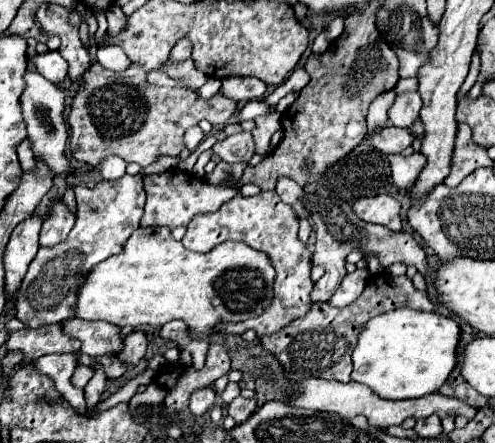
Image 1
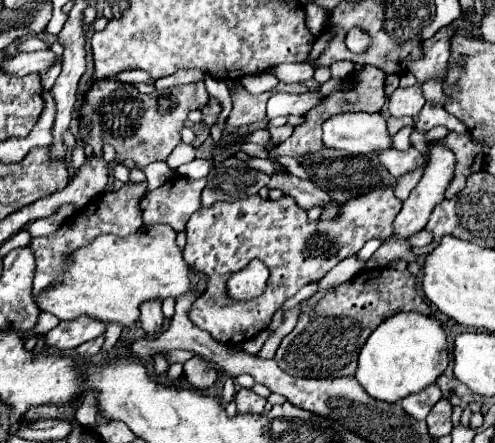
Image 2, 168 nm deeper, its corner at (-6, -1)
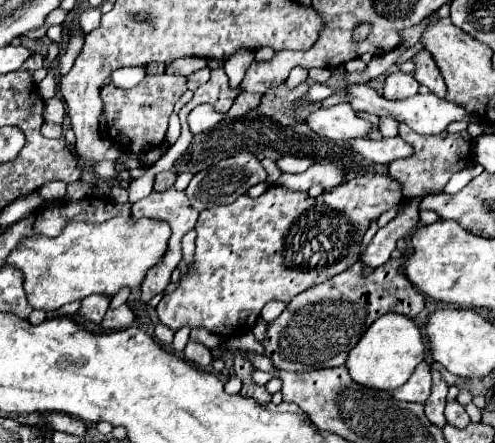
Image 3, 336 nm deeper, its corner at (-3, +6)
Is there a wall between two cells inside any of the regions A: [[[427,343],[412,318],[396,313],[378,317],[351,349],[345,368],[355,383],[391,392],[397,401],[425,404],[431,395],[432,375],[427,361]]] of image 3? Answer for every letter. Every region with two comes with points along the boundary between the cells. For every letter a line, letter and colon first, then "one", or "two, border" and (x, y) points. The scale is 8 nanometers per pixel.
A: two, border (426, 359), (414, 369), (405, 382), (389, 391)

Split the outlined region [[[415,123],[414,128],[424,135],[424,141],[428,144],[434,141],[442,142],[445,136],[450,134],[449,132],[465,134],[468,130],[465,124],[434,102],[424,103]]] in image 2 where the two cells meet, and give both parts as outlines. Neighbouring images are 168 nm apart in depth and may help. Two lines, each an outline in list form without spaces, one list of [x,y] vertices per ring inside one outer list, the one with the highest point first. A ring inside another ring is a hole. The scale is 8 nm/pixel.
[[[434,102],[424,103],[415,123],[414,128],[423,135],[437,126],[445,126],[449,132],[458,132],[458,134],[465,134],[468,130],[465,124],[452,114],[448,114],[443,106],[438,106]]]
[[[437,126],[424,134],[424,141],[428,144],[434,141],[442,142],[448,134],[450,134],[449,130],[445,126]]]

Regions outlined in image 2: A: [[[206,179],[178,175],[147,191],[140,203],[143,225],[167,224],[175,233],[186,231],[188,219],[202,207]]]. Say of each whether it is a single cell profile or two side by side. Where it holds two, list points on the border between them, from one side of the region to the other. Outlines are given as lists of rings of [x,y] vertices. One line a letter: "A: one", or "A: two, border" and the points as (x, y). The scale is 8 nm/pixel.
A: one

